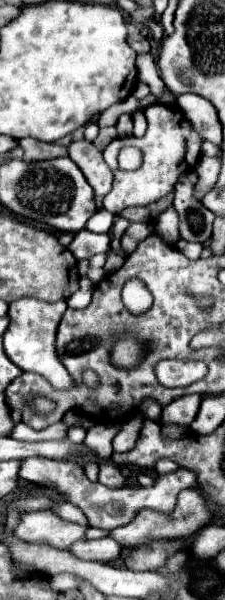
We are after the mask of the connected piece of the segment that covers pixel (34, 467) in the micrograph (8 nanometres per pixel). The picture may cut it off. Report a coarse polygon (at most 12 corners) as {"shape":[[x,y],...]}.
{"shape":[[25,458],[19,476],[55,488],[93,528],[129,524],[141,508],[173,512],[197,486],[187,468],[149,488],[113,490],[71,460]]}

